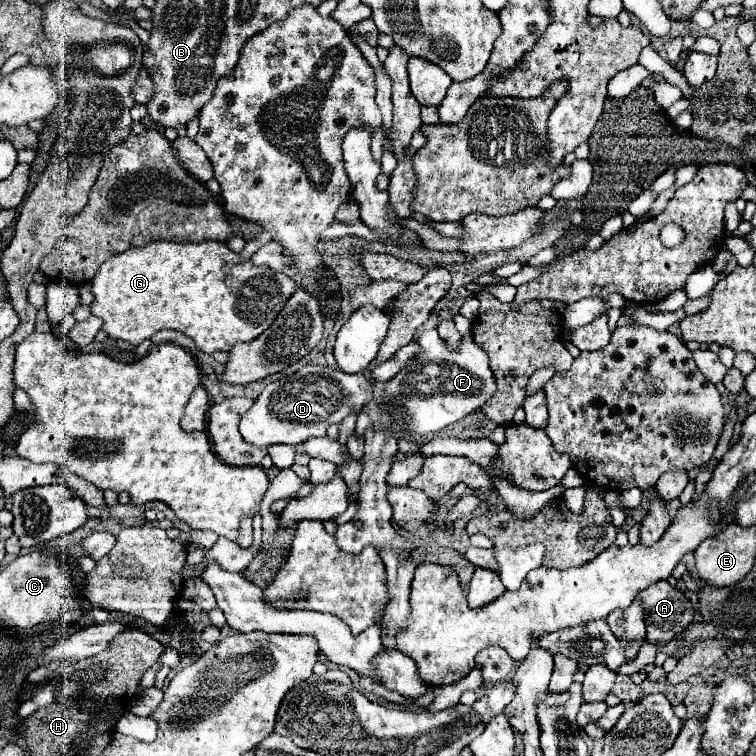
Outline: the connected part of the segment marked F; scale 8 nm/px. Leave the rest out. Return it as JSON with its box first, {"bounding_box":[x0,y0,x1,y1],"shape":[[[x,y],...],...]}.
{"bounding_box":[384,329,496,435],"shape":[[[428,329],[424,333],[420,333],[418,343],[422,347],[422,353],[418,359],[412,359],[394,379],[390,379],[390,383],[384,389],[386,397],[400,397],[402,401],[402,409],[404,409],[404,433],[418,433],[418,435],[426,435],[426,433],[436,433],[460,419],[464,419],[470,413],[476,413],[486,399],[490,399],[496,393],[496,381],[494,375],[488,367],[488,355],[474,343],[472,333],[466,335],[460,343],[458,351],[450,351],[446,347],[446,343],[438,337],[436,329]]]}

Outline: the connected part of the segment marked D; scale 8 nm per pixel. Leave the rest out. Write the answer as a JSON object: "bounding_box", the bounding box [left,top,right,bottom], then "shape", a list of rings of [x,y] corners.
{"bounding_box":[240,365,372,447],"shape":[[[304,365],[296,375],[268,383],[252,409],[240,421],[240,435],[256,447],[276,443],[298,445],[310,437],[324,437],[328,425],[340,423],[352,411],[358,411],[372,399],[372,381],[362,373],[348,375],[328,365]]]}

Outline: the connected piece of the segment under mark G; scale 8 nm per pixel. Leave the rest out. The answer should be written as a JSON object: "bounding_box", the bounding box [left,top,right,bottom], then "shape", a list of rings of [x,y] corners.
{"bounding_box":[70,241,296,355],"shape":[[[154,241],[154,243],[148,243],[146,247],[132,247],[132,249],[124,251],[124,253],[120,253],[120,255],[114,255],[114,257],[106,259],[104,265],[100,265],[98,273],[96,273],[94,279],[92,279],[92,293],[94,293],[96,299],[94,299],[94,303],[90,305],[90,309],[92,309],[92,313],[94,313],[96,317],[92,315],[88,321],[76,323],[74,329],[70,331],[70,339],[82,349],[82,347],[86,347],[88,343],[94,341],[94,335],[96,335],[96,333],[100,331],[100,327],[102,327],[102,329],[108,333],[108,337],[112,337],[112,339],[122,339],[122,341],[128,341],[128,343],[132,343],[132,345],[140,345],[142,341],[150,339],[156,331],[174,329],[174,331],[180,331],[180,333],[188,335],[190,339],[194,339],[196,347],[198,347],[202,353],[212,355],[214,351],[230,351],[236,343],[252,341],[252,339],[256,339],[262,331],[266,331],[266,329],[272,325],[272,321],[276,319],[276,315],[280,313],[280,309],[284,307],[284,303],[286,303],[286,301],[290,299],[290,295],[294,293],[294,289],[296,289],[296,283],[294,283],[288,275],[284,275],[284,273],[280,273],[280,271],[272,271],[270,267],[264,267],[264,265],[256,267],[252,261],[240,261],[238,255],[236,255],[234,251],[228,249],[226,243],[218,243],[218,241],[204,241],[204,243]]]}

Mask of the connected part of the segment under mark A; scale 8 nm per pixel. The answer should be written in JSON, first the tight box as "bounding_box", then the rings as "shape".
{"bounding_box":[638,581,692,643],"shape":[[[668,581],[654,583],[652,587],[648,587],[648,591],[640,591],[638,599],[644,607],[648,643],[672,641],[676,633],[692,623],[692,603]]]}

